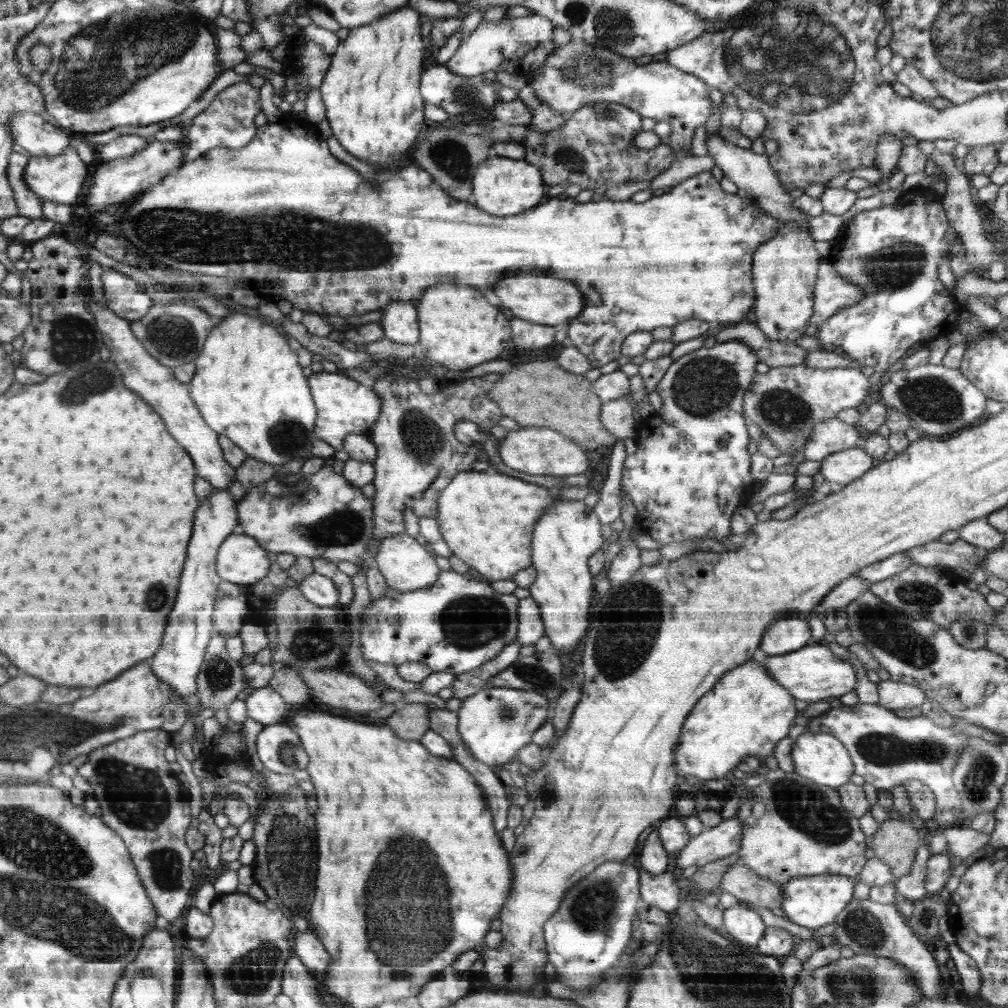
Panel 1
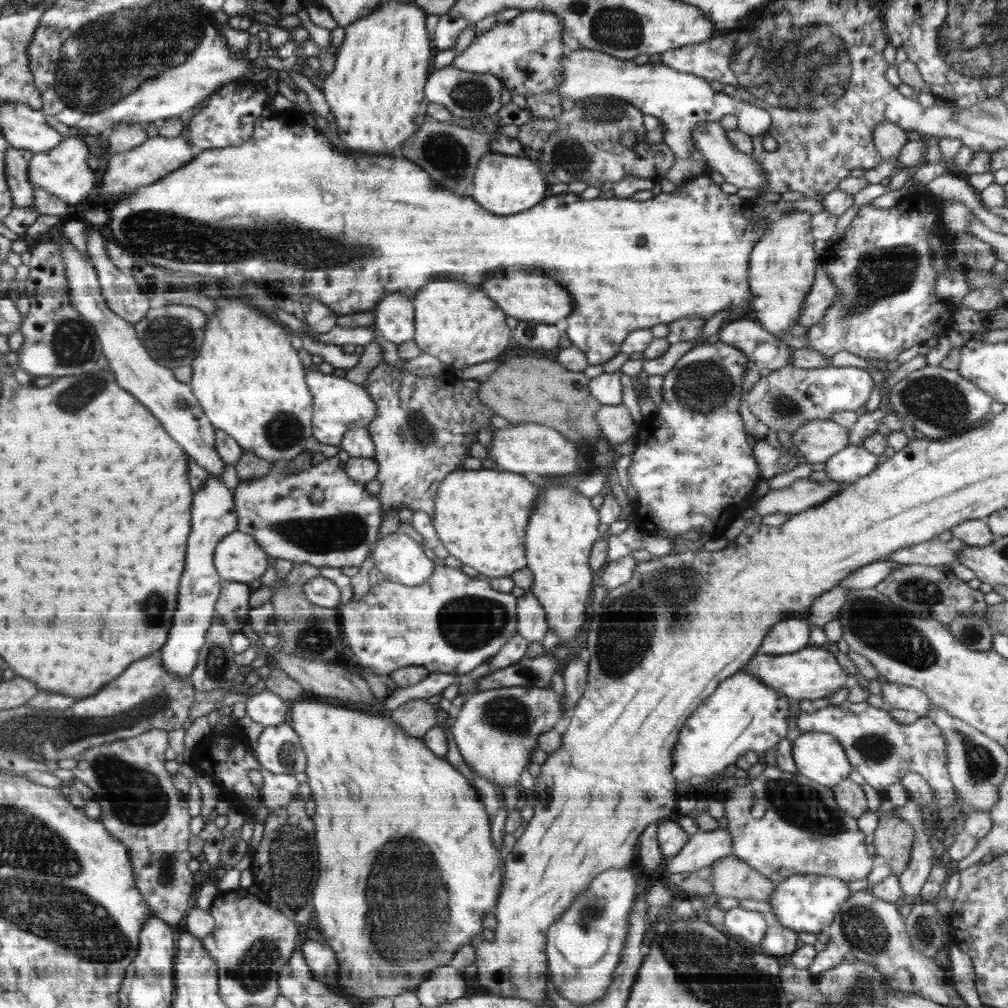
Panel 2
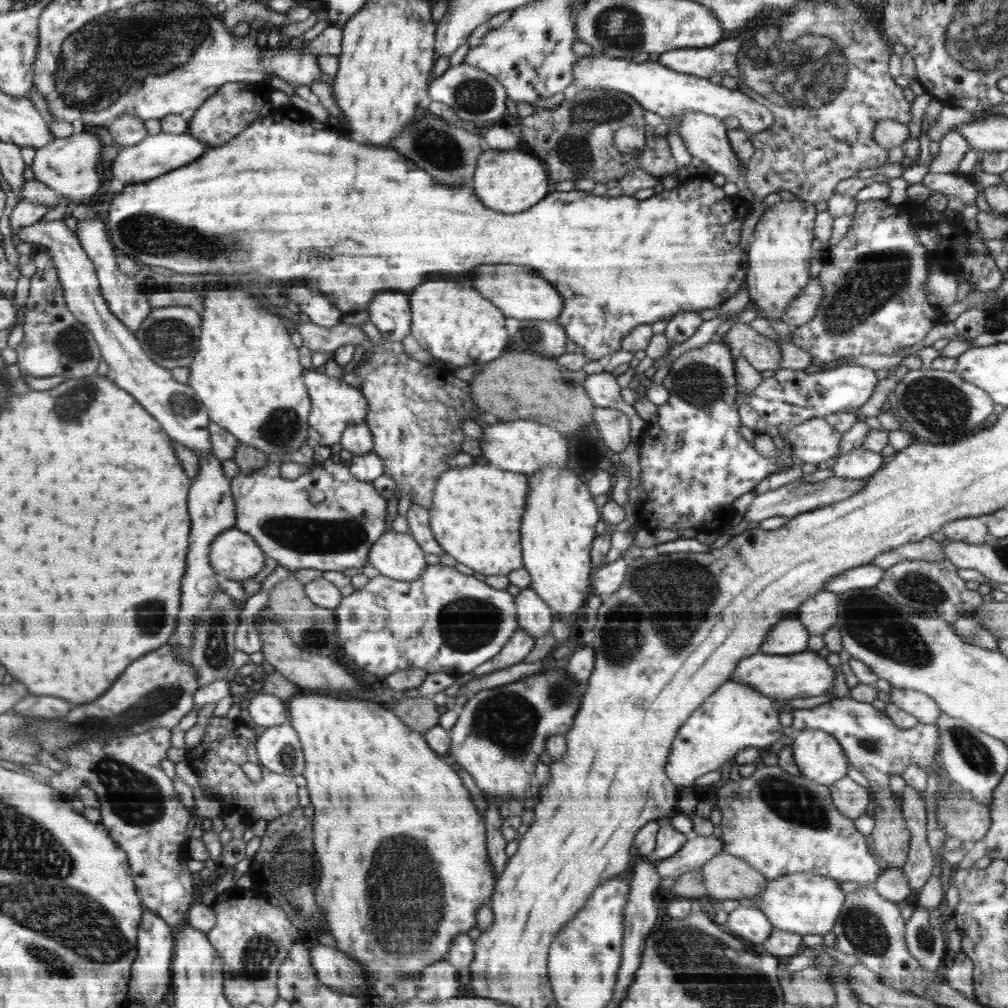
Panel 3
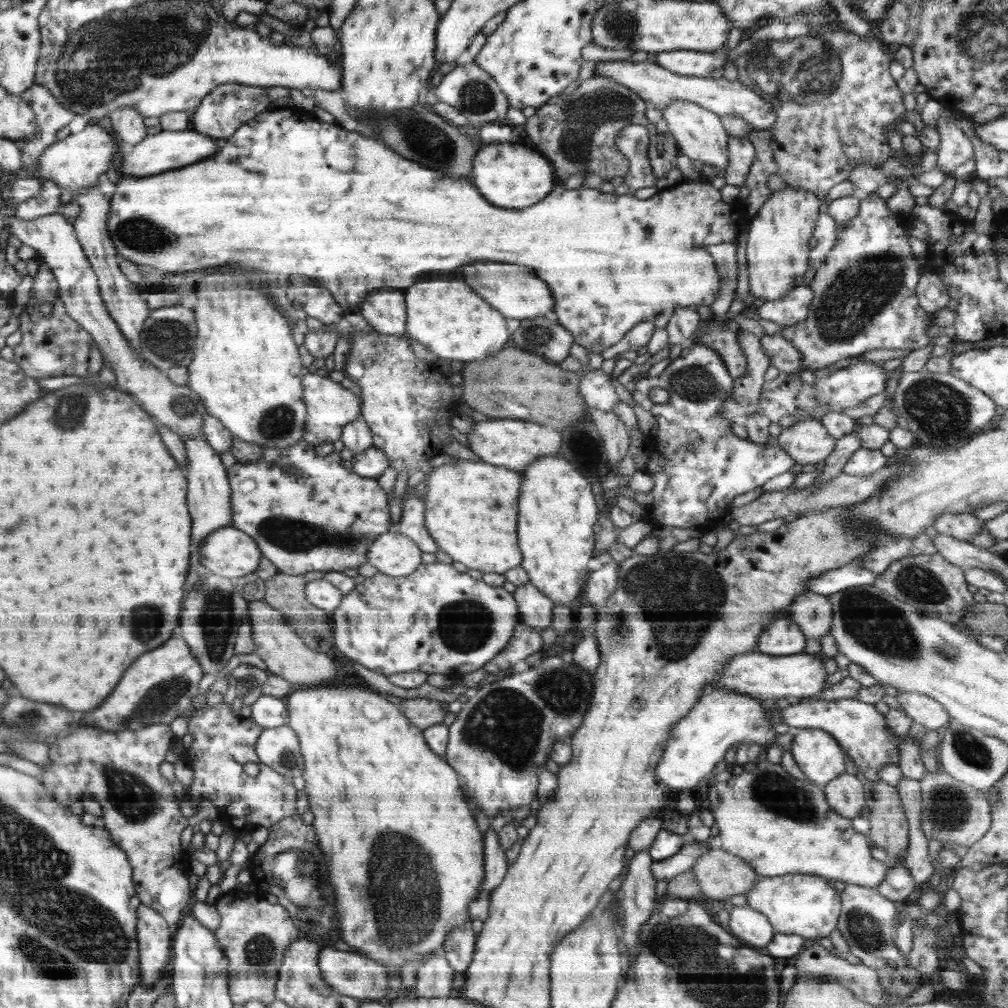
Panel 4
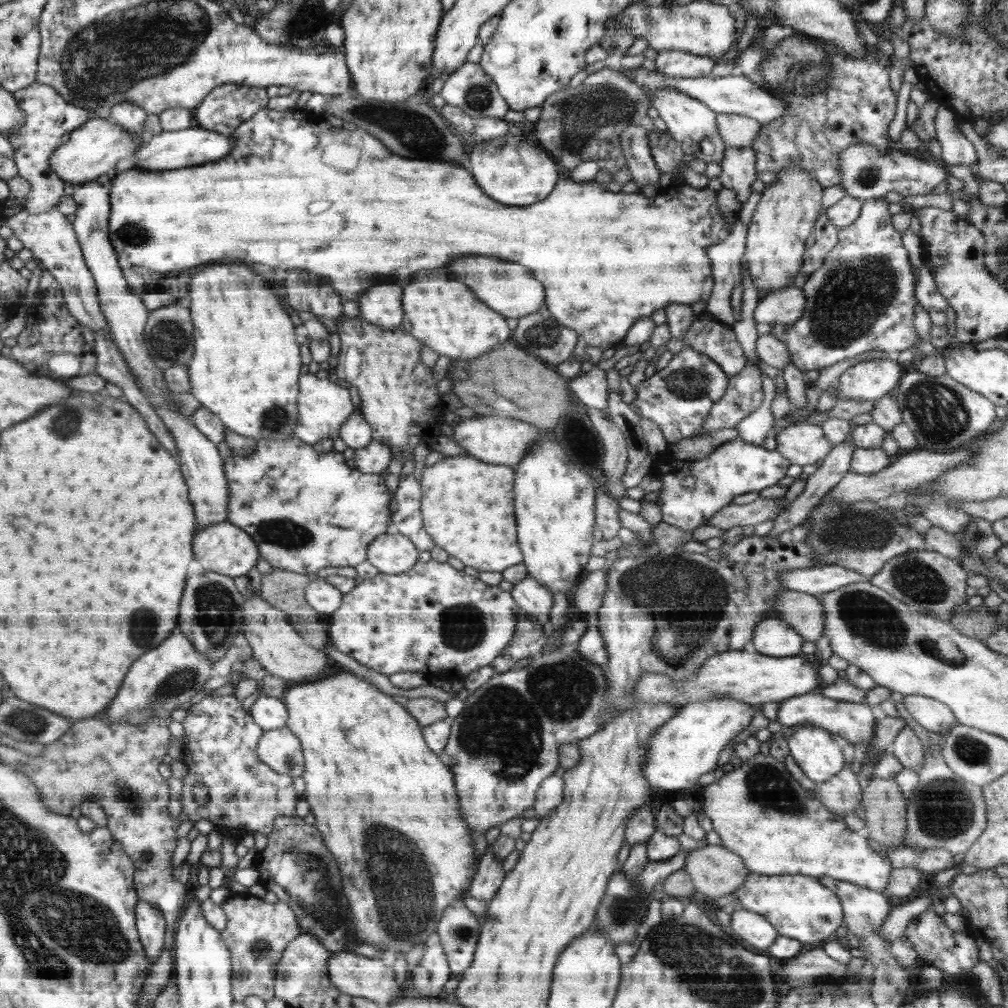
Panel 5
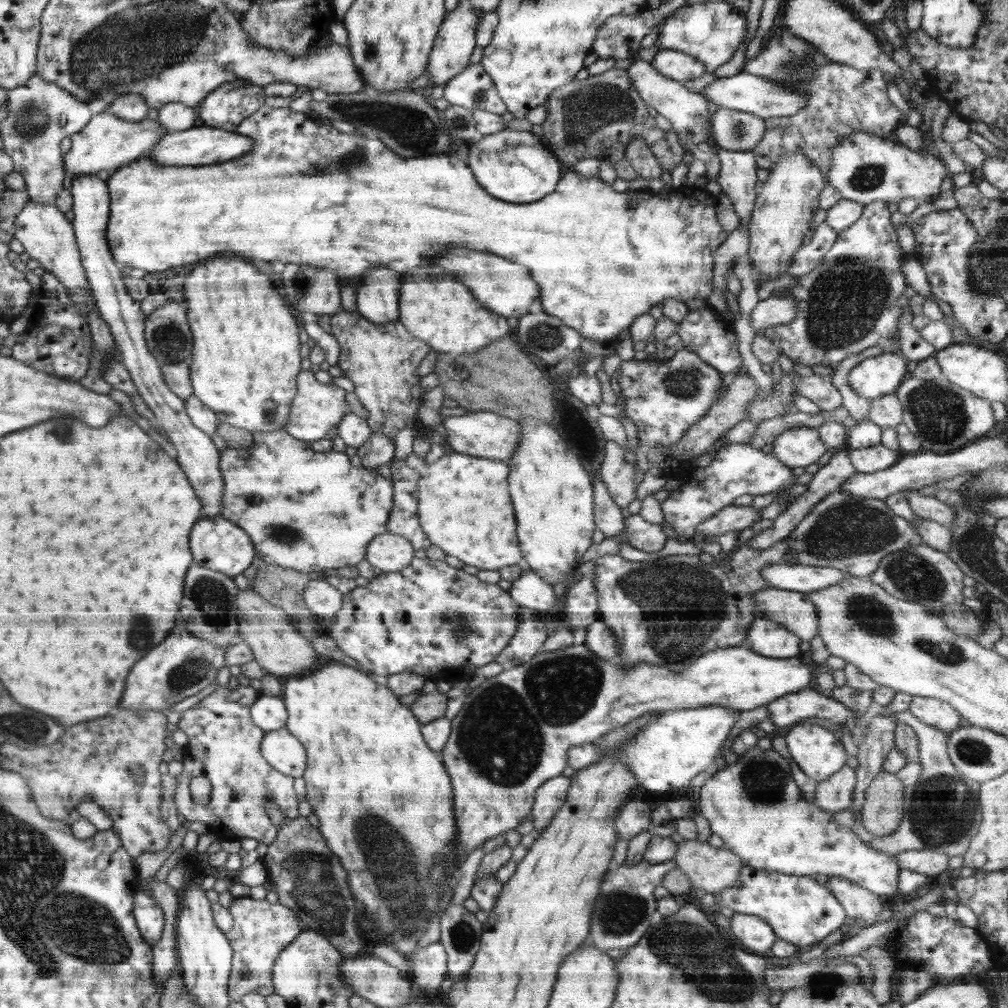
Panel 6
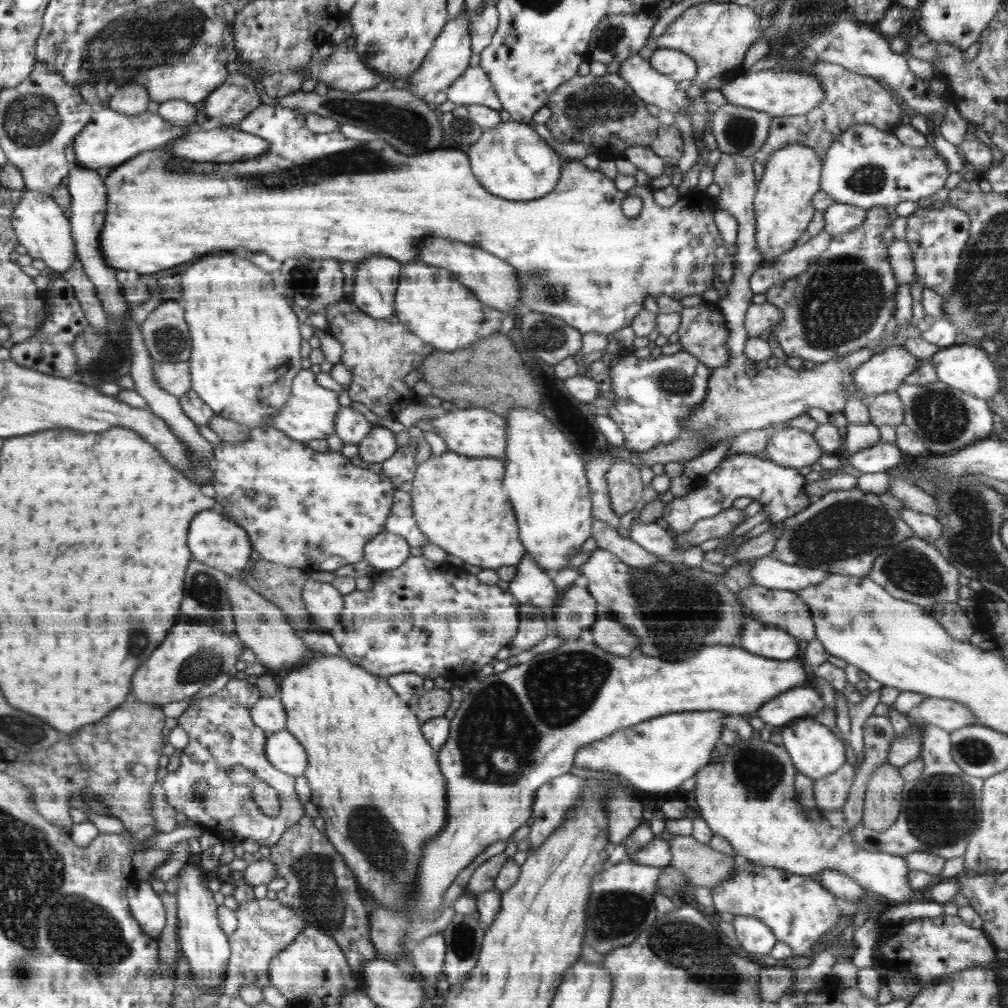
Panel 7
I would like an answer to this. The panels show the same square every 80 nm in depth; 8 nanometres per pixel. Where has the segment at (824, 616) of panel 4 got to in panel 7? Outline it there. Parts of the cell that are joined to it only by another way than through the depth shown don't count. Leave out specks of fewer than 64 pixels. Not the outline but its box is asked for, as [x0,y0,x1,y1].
[737,583,816,642]

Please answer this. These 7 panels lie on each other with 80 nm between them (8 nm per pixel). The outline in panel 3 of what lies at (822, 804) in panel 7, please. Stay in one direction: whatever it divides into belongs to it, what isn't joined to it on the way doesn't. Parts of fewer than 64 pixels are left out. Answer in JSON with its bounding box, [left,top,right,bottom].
[829,776,871,819]

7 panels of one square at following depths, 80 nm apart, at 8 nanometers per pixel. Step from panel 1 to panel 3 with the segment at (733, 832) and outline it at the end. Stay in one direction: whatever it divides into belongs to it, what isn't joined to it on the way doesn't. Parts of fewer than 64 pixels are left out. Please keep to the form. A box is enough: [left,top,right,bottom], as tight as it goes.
[655,836,723,878]

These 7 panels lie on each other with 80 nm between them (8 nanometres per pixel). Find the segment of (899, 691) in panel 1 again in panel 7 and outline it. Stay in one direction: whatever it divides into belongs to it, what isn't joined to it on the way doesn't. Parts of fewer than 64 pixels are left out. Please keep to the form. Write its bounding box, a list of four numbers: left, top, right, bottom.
[912,697,976,733]

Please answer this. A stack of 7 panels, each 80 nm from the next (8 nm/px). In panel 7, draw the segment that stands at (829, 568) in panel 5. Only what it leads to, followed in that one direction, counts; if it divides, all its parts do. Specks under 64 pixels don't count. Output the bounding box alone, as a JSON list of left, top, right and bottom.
[749,555,831,593]

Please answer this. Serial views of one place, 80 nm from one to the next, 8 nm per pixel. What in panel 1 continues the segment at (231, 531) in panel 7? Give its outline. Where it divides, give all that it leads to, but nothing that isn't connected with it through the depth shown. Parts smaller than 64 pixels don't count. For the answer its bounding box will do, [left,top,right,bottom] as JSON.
[216,531,270,585]

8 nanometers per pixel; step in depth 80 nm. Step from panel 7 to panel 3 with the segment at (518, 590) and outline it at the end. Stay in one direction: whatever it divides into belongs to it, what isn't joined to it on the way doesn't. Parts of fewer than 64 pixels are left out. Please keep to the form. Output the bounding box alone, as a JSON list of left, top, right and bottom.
[515,588,554,636]

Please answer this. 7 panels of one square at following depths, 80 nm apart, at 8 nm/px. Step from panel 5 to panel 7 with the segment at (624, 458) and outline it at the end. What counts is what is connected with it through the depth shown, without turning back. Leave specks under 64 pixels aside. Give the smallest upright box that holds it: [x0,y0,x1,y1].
[605,459,644,518]

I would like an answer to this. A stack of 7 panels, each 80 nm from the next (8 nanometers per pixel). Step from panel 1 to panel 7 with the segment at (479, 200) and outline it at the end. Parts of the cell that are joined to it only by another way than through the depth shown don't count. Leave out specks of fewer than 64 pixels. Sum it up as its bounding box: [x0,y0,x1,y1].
[466,120,561,200]

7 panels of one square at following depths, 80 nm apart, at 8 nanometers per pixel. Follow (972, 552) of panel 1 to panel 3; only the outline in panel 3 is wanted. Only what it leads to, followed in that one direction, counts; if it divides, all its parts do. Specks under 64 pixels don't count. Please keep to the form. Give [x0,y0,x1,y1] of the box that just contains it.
[869,536,945,570]

